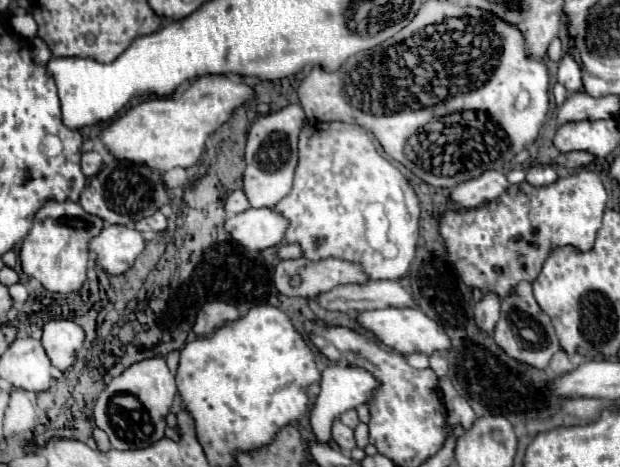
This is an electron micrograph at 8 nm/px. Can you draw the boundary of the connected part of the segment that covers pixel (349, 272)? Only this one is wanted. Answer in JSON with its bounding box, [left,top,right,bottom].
[273,258,367,298]

